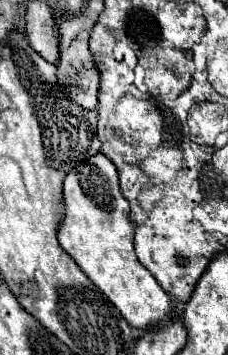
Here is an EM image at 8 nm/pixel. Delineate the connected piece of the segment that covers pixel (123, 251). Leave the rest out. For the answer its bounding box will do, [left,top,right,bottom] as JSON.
[57,153,173,329]

